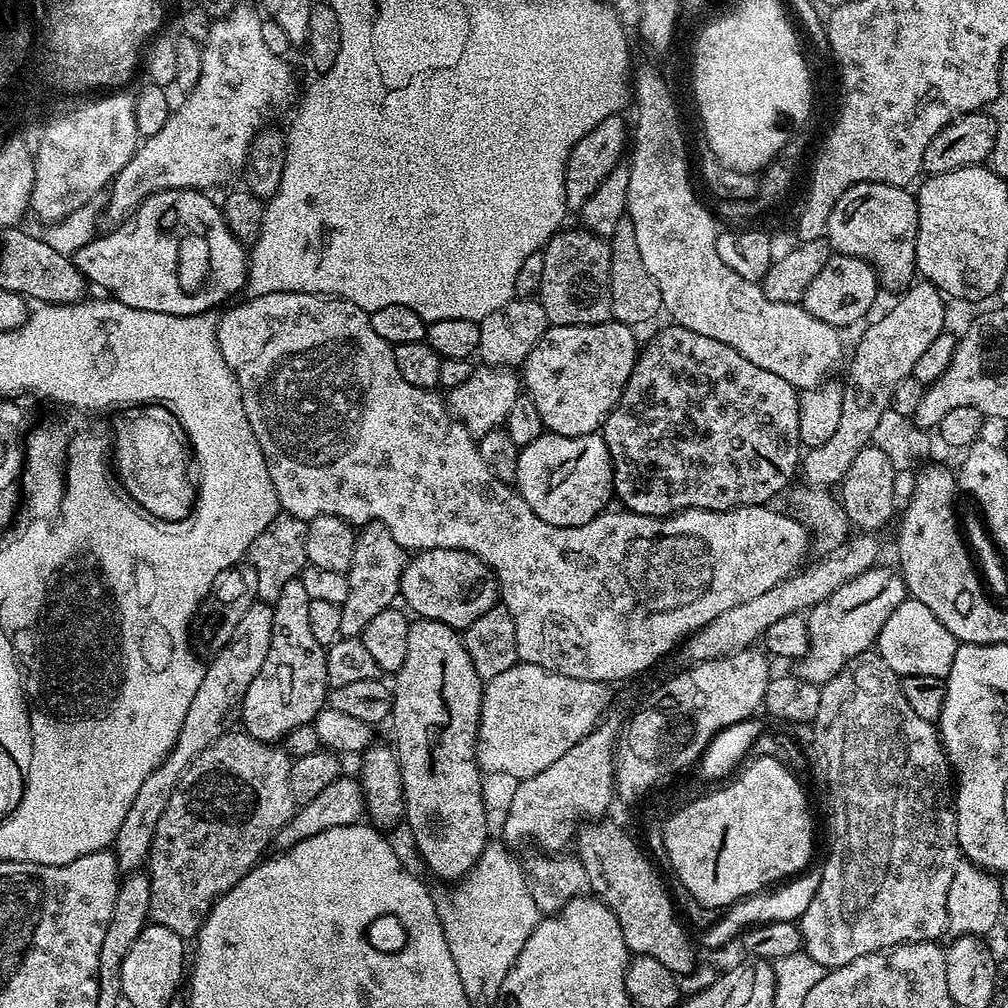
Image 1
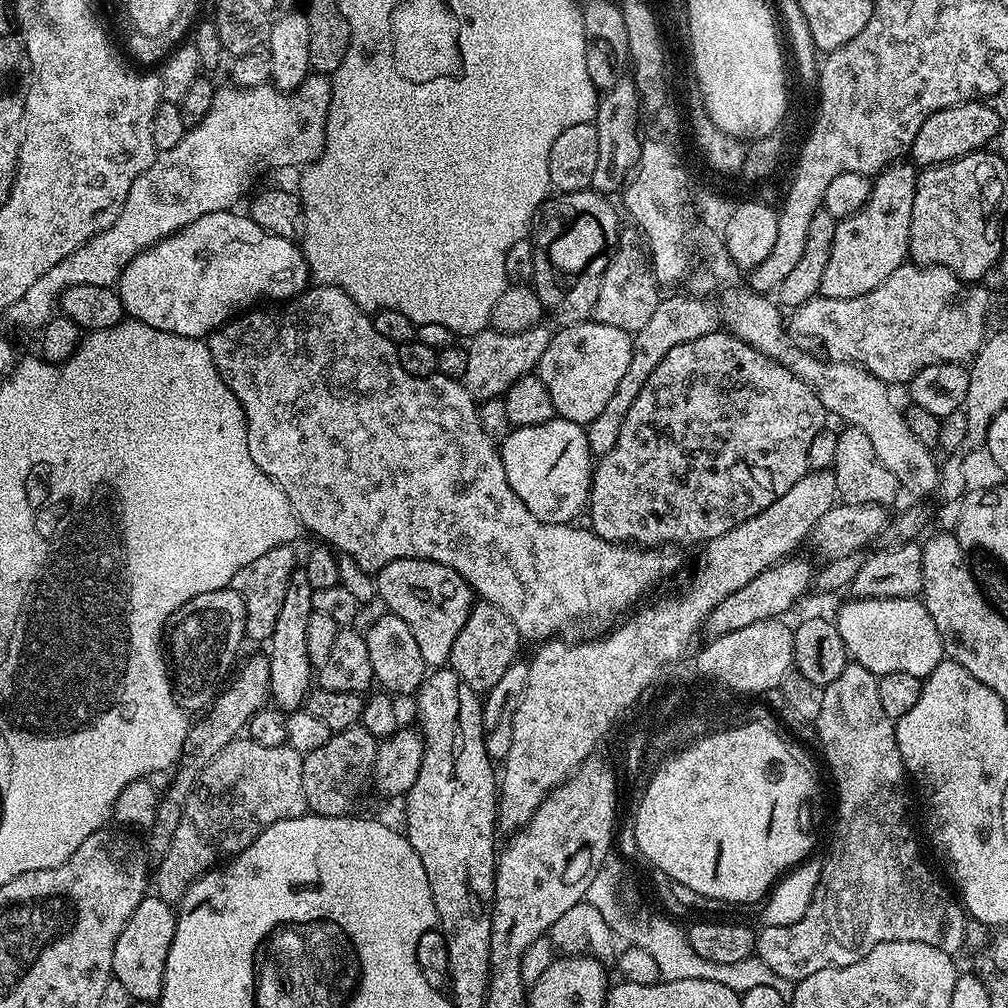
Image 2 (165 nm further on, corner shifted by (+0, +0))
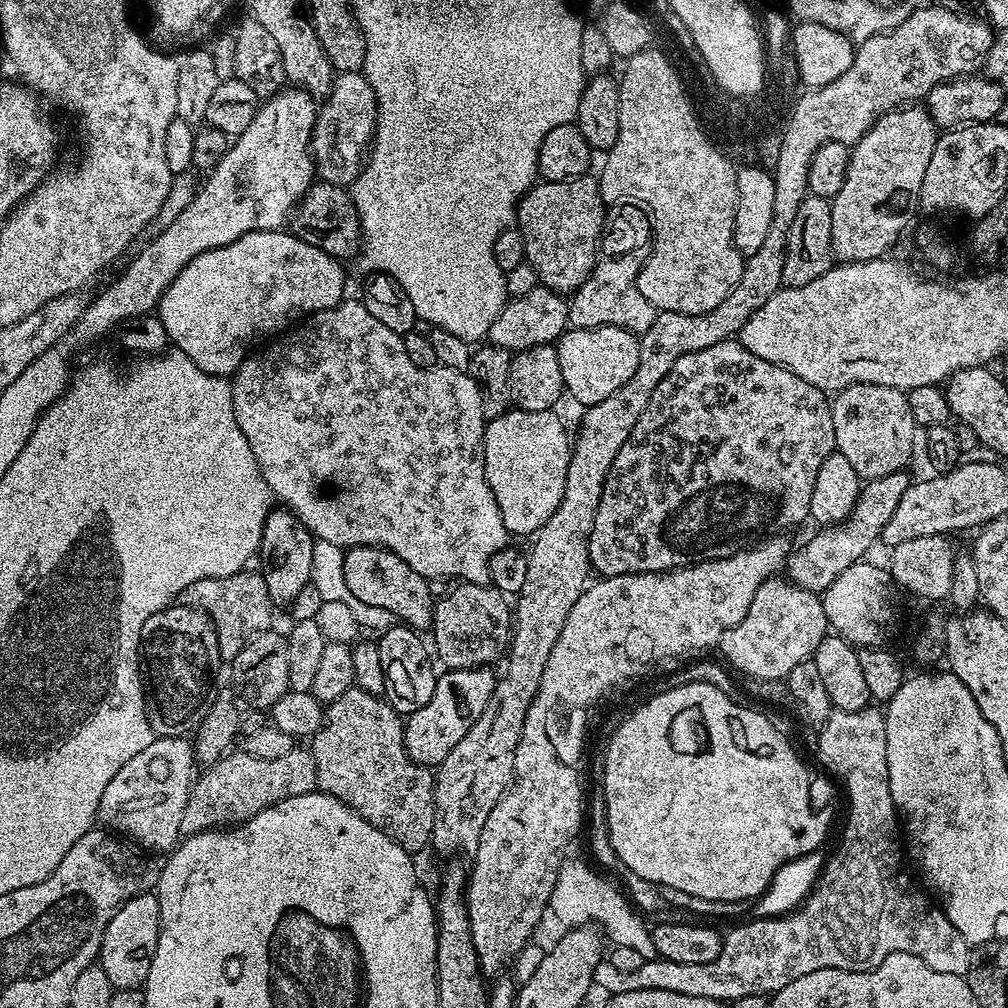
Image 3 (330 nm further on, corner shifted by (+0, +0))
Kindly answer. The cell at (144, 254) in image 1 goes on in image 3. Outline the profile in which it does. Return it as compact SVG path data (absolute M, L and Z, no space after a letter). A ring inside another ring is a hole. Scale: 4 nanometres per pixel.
M288 230L242 234L242 238L226 246L210 248L193 257L161 293L158 315L175 351L186 354L198 370L228 378L249 355L255 340L275 337L293 322L303 321L313 312L330 310L345 299L344 270L340 264L337 257L302 242L302 238L293 236Z

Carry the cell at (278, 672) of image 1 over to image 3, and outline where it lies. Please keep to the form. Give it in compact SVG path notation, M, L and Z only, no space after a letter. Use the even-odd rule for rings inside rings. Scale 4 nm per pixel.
M276 506L269 511L262 526L260 539L259 571L263 573L266 588L273 605L291 606L304 587L312 582L314 566L314 537L307 526L283 506Z

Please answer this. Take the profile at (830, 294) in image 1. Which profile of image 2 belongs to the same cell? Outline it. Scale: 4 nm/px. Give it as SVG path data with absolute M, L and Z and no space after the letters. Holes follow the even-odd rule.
M897 162L875 177L872 196L852 216L836 221L830 262L822 273L819 295L826 298L862 298L909 259L910 222L914 214L917 165Z

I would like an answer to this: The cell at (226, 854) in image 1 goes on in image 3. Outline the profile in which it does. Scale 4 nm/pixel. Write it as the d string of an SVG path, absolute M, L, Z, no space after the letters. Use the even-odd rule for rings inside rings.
M293 746L290 754L282 754L282 758L254 758L246 751L236 751L223 756L217 764L207 765L204 773L195 777L186 802L186 814L182 814L184 836L221 826L247 824L254 814L279 800L317 791L314 758L307 747Z

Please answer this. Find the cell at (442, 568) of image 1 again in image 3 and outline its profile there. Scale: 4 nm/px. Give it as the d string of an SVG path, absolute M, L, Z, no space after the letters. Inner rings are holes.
M364 544L361 548L350 548L344 553L344 577L350 594L366 606L390 610L397 621L417 630L428 630L432 626L434 595L429 581L422 574L410 570L398 554L385 548Z

